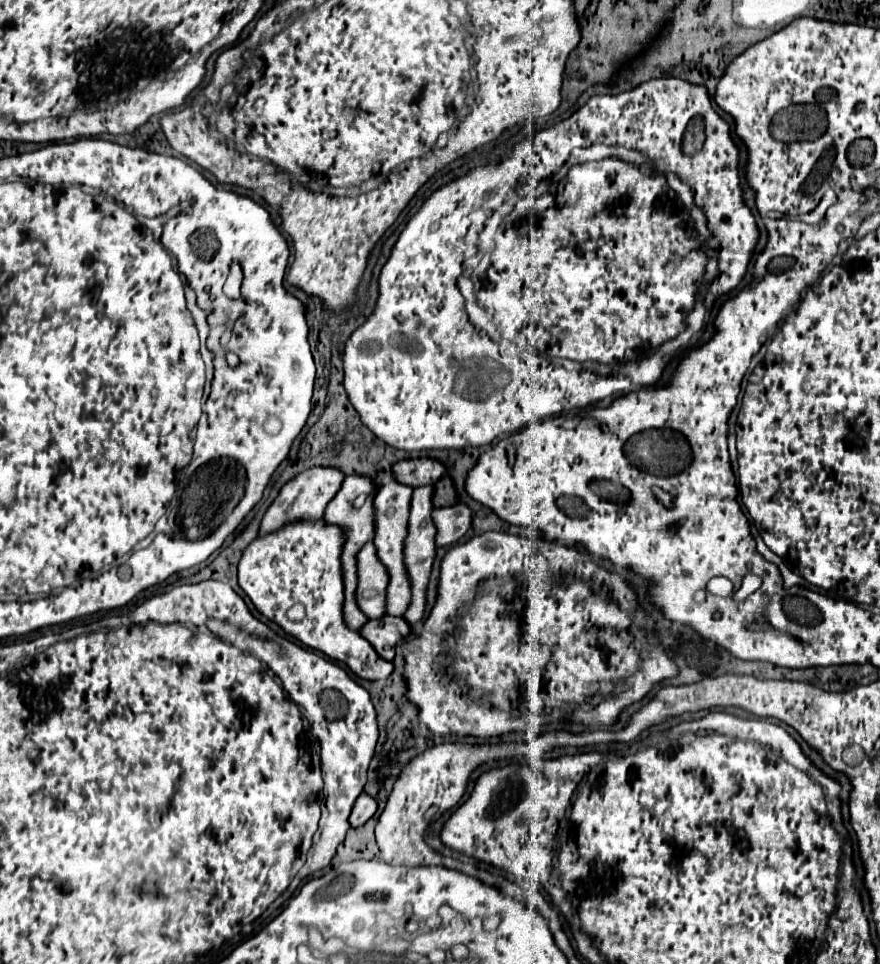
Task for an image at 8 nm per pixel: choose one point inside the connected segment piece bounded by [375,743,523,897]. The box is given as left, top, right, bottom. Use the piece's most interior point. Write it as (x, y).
(434, 782)

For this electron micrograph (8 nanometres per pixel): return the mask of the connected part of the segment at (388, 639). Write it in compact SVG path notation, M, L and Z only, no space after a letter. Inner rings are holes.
M383 617L383 619L371 619L361 627L361 637L365 637L373 649L387 661L393 661L395 657L395 645L399 639L409 635L409 625L403 617Z

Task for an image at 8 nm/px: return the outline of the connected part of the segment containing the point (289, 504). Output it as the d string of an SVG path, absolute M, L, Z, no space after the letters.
M313 467L313 469L307 469L307 471L299 473L295 479L287 481L283 485L279 497L267 509L267 513L265 513L263 521L261 521L259 537L261 535L269 535L273 531L279 531L281 527L285 527L285 523L317 521L317 519L321 519L327 503L335 497L335 493L341 487L343 479L345 479L345 475L341 471L337 471L337 469L331 469L331 467Z

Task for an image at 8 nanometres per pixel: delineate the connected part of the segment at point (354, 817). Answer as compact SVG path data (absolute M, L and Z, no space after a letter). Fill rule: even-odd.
M361 793L353 805L353 811L349 815L349 825L351 827L361 827L365 825L377 811L377 801L369 797L367 793Z

